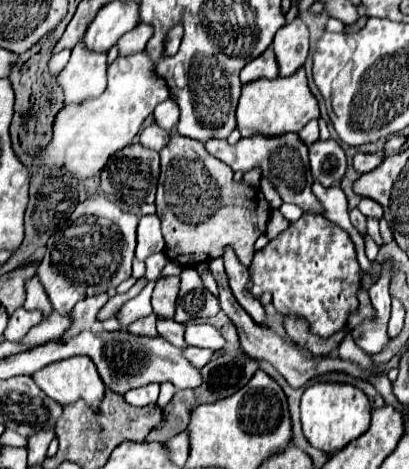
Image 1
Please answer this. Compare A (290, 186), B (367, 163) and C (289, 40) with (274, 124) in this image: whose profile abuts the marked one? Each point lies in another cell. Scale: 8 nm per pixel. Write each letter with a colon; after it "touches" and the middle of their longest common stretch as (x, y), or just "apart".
A: touches (268, 136)
B: apart
C: touches (290, 75)

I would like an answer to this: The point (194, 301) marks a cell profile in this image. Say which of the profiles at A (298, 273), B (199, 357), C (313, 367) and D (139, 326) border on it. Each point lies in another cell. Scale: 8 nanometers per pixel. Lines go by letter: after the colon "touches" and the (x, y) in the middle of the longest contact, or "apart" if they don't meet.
A: apart
B: apart
C: touches (219, 303)
D: apart

